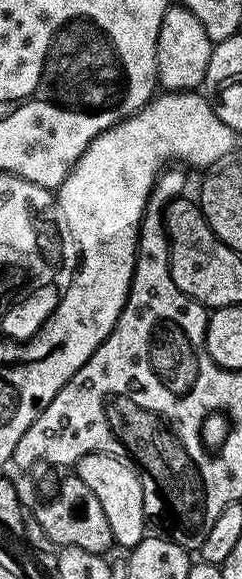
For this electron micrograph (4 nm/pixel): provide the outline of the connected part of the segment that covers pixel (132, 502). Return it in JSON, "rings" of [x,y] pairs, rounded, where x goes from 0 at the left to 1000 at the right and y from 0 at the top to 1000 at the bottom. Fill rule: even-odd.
{"rings":[[[351,784],[351,791],[322,794],[302,805],[306,820],[326,824],[368,846],[384,846],[401,867],[417,867],[417,881],[434,881],[434,895],[450,895],[459,931],[512,950],[562,946],[612,924],[616,893],[599,881],[599,860],[574,817],[500,791],[467,791],[467,784]]]}

